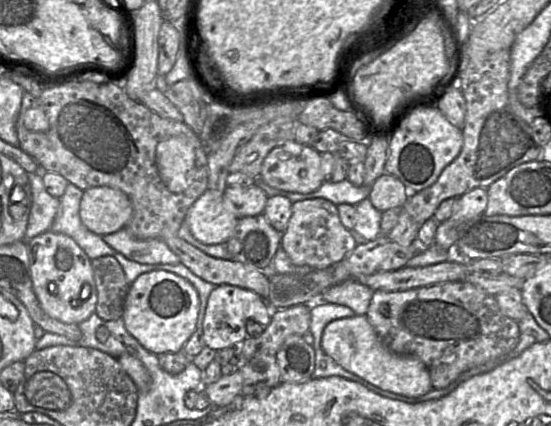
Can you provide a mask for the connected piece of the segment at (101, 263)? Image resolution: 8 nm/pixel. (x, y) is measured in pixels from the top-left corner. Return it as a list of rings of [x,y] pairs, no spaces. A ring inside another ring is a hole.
[[[101,256],[91,265],[97,288],[95,313],[106,321],[122,319],[130,283],[121,264],[113,256]]]

